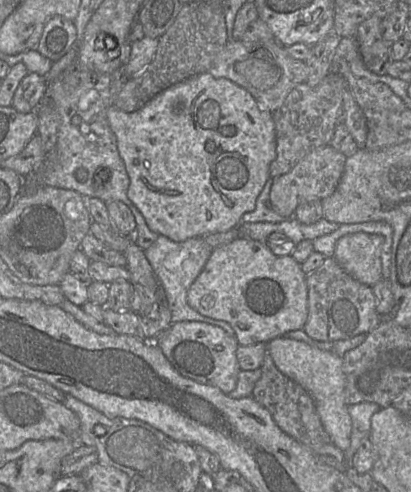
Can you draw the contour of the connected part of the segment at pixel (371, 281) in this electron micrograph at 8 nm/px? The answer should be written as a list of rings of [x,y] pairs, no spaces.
[[[358,232],[340,238],[333,258],[355,280],[373,287],[382,277],[382,237]]]

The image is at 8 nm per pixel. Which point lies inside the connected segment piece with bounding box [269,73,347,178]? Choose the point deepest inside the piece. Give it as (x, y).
(307, 119)

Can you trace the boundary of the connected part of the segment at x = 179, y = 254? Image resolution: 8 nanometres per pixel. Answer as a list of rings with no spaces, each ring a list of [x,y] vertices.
[[[159,235],[156,241],[144,250],[144,253],[166,293],[172,323],[182,321],[203,322],[218,326],[227,334],[234,336],[234,331],[227,322],[203,316],[191,308],[187,302],[188,289],[203,270],[212,250],[205,237],[194,237],[182,242],[174,242],[163,235]]]

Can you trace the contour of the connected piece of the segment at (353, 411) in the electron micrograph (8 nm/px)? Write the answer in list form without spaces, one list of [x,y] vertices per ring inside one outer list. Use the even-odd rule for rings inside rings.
[[[361,402],[348,406],[348,412],[352,420],[351,442],[345,454],[346,470],[352,467],[353,456],[358,450],[363,439],[369,439],[371,435],[371,417],[381,407],[373,402]]]

